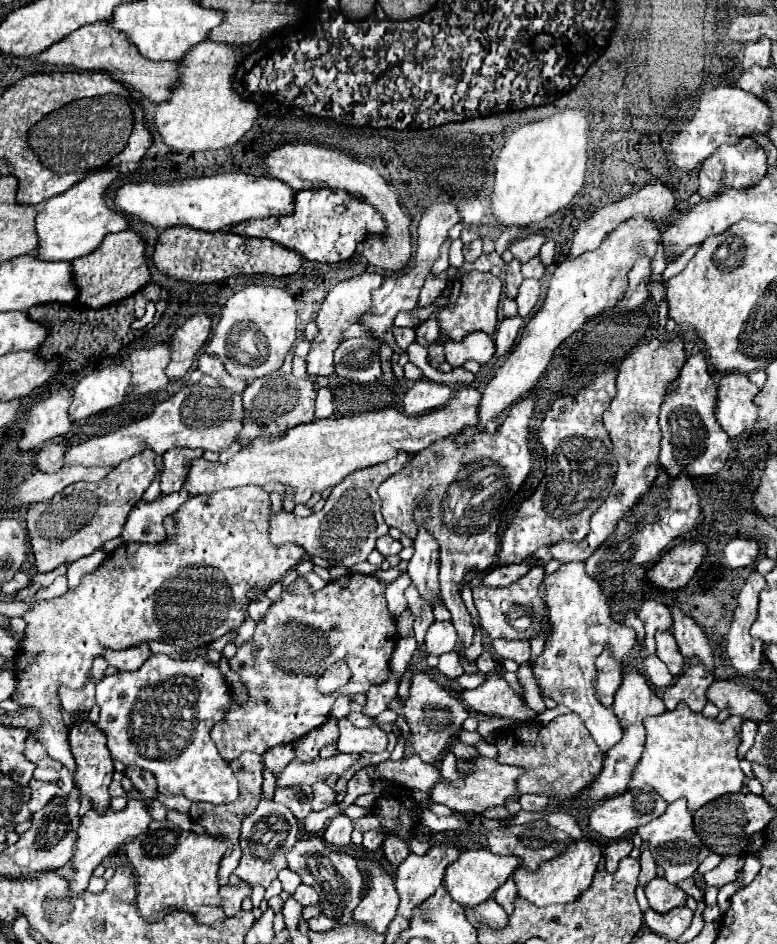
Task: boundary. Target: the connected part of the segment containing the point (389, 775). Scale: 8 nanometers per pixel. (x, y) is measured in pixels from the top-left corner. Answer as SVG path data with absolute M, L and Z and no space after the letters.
M409 756L409 758L401 758L397 762L383 762L377 766L367 766L365 768L369 774L371 772L379 772L383 776L383 780L387 782L395 782L401 784L405 788L415 788L421 792L431 792L431 788L435 784L441 782L441 774L439 768L421 762L417 756Z

